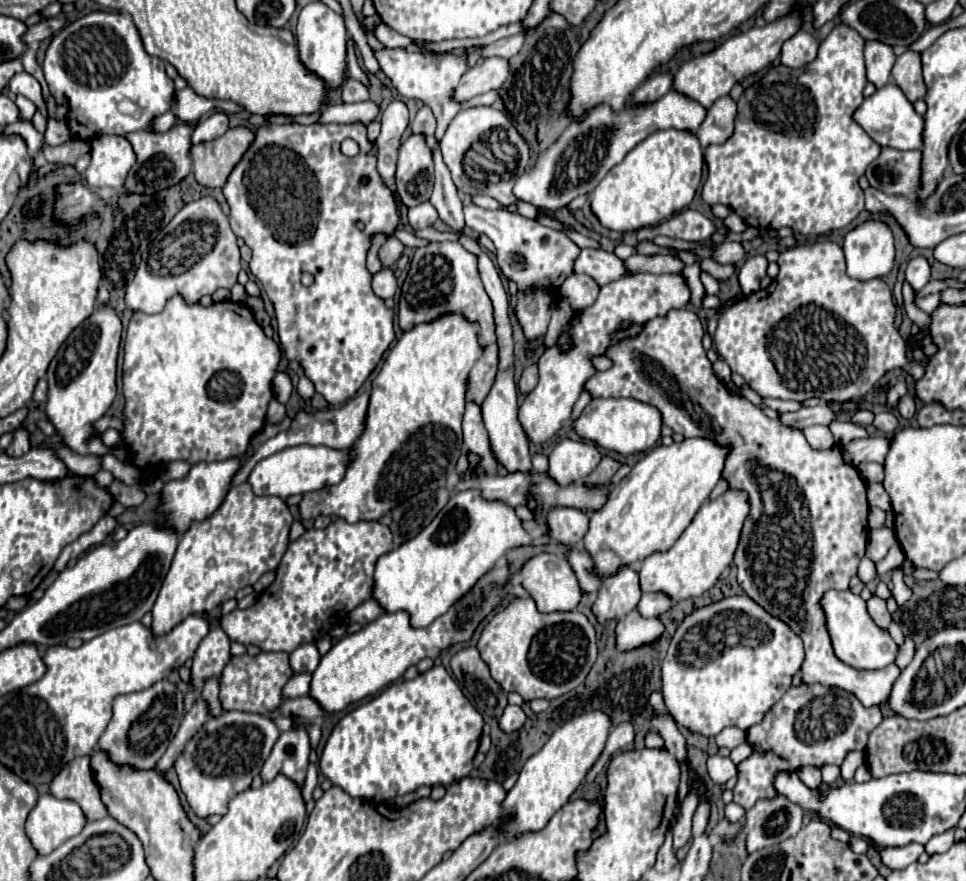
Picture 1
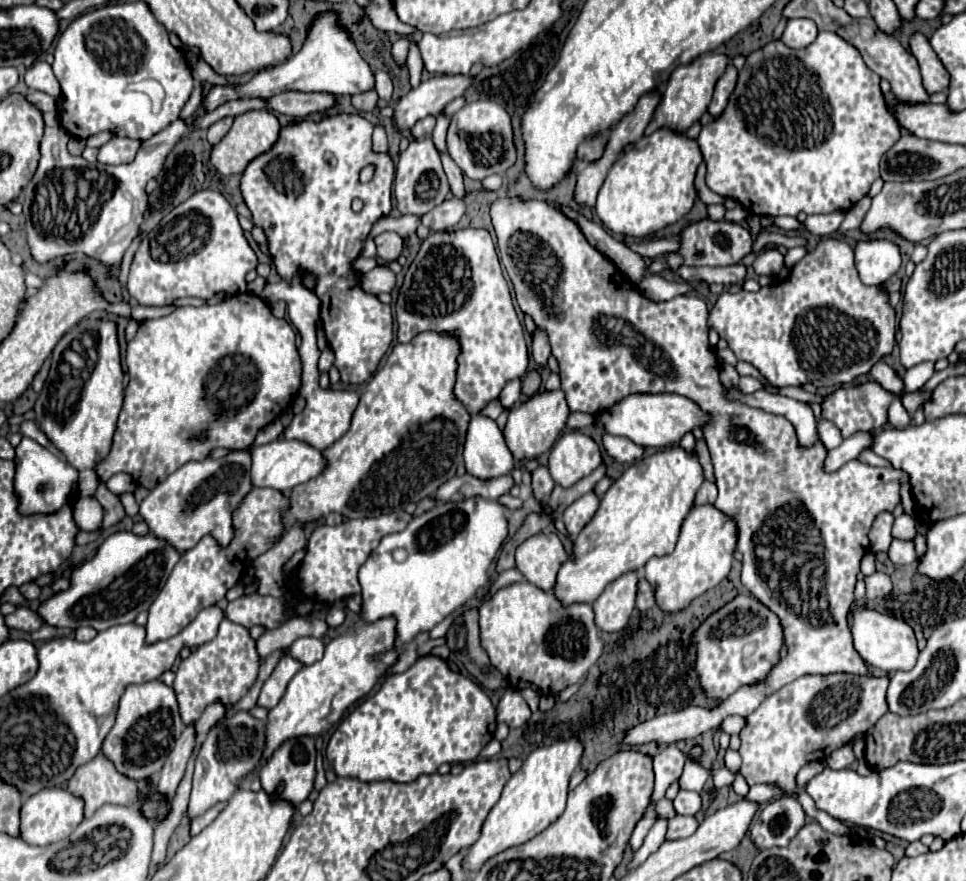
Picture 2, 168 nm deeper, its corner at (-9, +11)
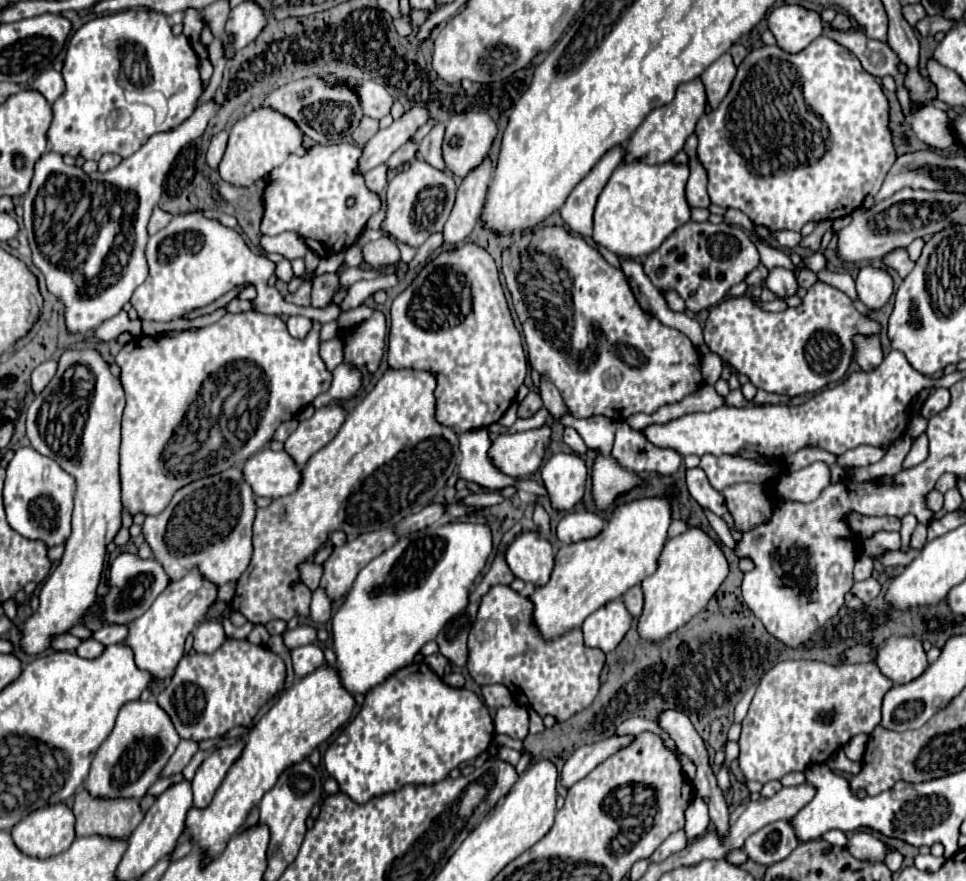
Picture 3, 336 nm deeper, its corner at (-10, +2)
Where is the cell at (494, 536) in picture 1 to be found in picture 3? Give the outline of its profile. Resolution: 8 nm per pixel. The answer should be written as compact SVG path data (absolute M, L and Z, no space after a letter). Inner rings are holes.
M446 523L430 525L418 533L406 533L396 545L372 559L356 577L342 607L332 619L332 639L336 651L336 667L342 675L342 685L350 693L366 693L390 677L390 673L410 665L414 655L432 641L442 627L466 609L468 587L476 581L492 553L492 531L482 523Z

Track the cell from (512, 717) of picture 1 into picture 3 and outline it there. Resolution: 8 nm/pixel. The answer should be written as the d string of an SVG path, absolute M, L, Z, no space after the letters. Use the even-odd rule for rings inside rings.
M524 705L500 707L494 717L496 733L510 735L514 739L524 739L528 735L528 709Z

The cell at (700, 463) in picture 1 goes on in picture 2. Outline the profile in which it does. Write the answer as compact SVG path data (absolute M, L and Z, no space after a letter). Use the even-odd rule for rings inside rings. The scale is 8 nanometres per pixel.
M667 448L629 466L605 492L593 520L573 540L573 550L561 564L553 586L557 600L563 606L575 602L591 604L621 574L639 570L653 556L673 552L681 524L693 508L703 480L697 456L689 456L683 448Z

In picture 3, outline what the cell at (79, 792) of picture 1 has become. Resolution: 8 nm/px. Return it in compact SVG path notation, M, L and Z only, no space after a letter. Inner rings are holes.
M84 787L74 795L72 811L76 815L76 837L128 837L144 819L138 799L92 797Z

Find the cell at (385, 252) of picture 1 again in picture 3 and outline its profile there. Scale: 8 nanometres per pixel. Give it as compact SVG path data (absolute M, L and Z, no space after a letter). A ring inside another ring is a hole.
M386 237L376 239L376 241L370 241L370 243L364 245L364 261L366 261L370 267L374 267L374 269L392 265L392 263L396 263L398 259L400 259L398 247L396 247L390 239L386 239Z

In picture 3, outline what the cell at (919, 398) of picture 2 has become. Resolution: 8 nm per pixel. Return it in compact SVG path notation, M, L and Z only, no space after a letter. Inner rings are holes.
M936 389L924 403L922 403L922 409L920 409L920 415L924 419L930 419L932 415L936 415L938 411L942 411L944 407L948 407L950 403L950 393L948 389Z

